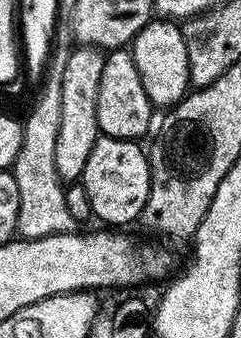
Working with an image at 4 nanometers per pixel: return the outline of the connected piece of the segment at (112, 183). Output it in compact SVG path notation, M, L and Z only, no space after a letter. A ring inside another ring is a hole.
M100 137L93 145L93 153L89 153L89 161L85 161L81 182L85 193L89 193L92 216L103 222L100 224L123 229L128 226L126 223L134 224L145 209L145 201L149 197L149 189L151 188L151 165L148 152L144 148L142 151L139 146L138 142L129 139L108 139L106 137Z

